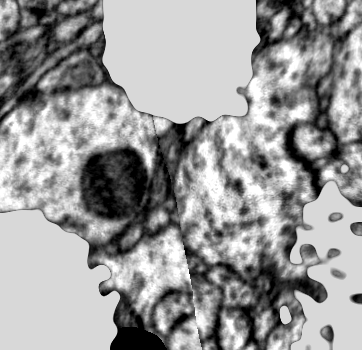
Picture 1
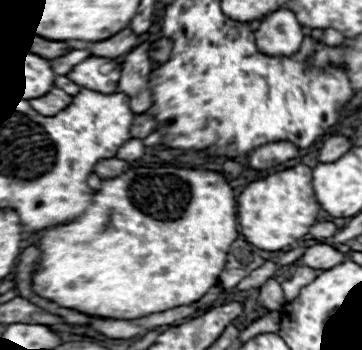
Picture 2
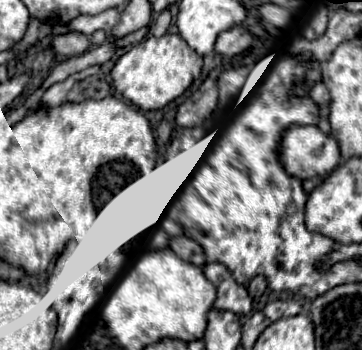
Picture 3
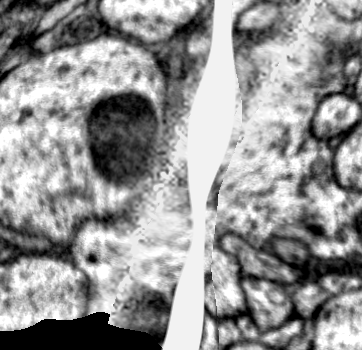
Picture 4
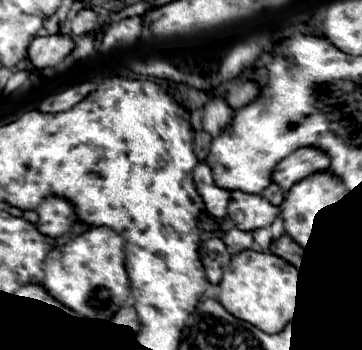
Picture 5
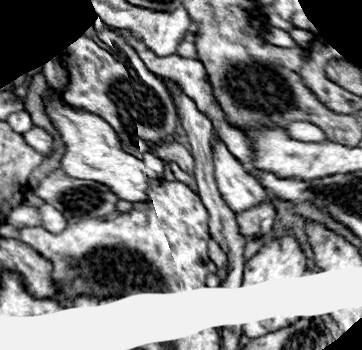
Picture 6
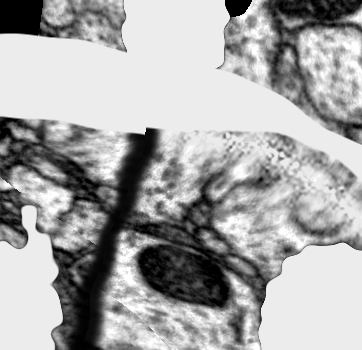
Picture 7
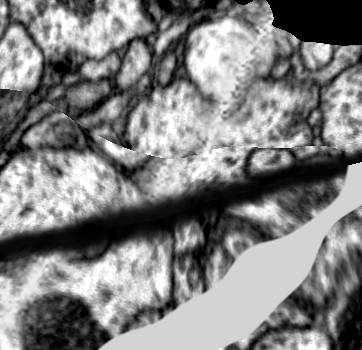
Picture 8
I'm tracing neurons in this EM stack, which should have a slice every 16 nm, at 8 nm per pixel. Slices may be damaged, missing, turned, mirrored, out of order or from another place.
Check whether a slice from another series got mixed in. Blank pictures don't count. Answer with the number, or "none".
6

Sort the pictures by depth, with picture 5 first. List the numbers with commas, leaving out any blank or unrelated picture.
5, 7, 1, 8, 3, 4, 2

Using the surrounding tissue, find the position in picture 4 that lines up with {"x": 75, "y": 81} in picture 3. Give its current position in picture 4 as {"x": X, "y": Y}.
{"x": 65, "y": 25}

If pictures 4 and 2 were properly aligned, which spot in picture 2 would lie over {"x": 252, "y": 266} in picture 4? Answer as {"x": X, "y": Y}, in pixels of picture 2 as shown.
{"x": 128, "y": 82}

